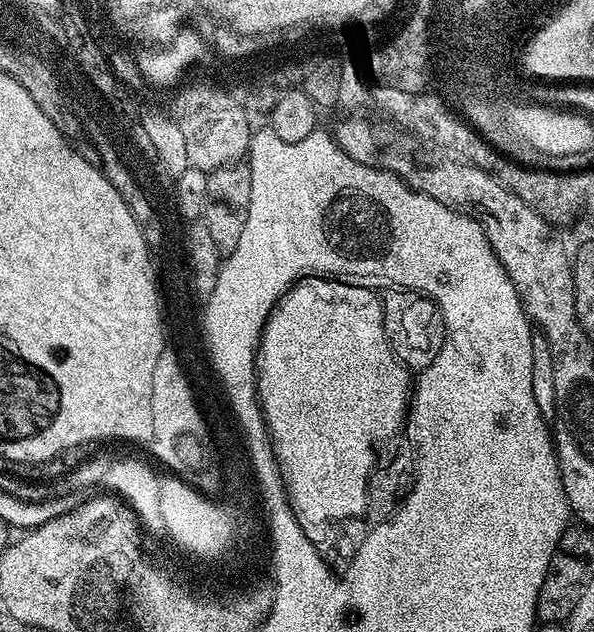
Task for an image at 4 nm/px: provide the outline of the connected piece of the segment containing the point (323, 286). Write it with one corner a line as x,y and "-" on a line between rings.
334,276
299,278
282,295
285,299
282,308
273,317
273,321
266,321
258,344
256,359
258,401
262,403
262,414
266,418
266,429
270,432
270,440
274,444
274,455
278,457
282,475
290,478
288,483
290,507
294,509
298,523
304,528
315,528
323,522
323,519
345,517
350,514
357,514
359,510
362,510
365,499
366,473
371,463
372,443
377,439
382,439
385,435
390,435
391,432
399,433
402,424
407,420
408,407
412,397
412,374
393,354
385,336
382,299
379,291
369,290
366,286
369,285
355,284
350,280
339,280

